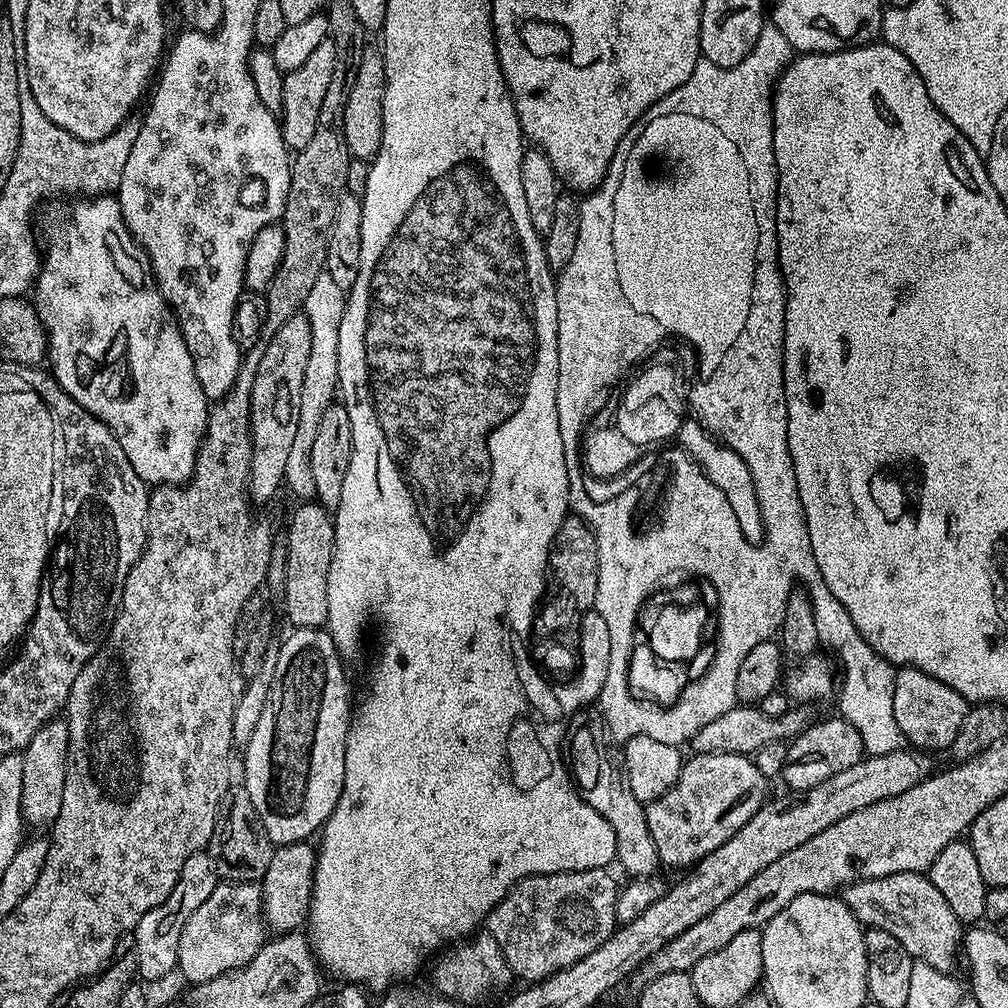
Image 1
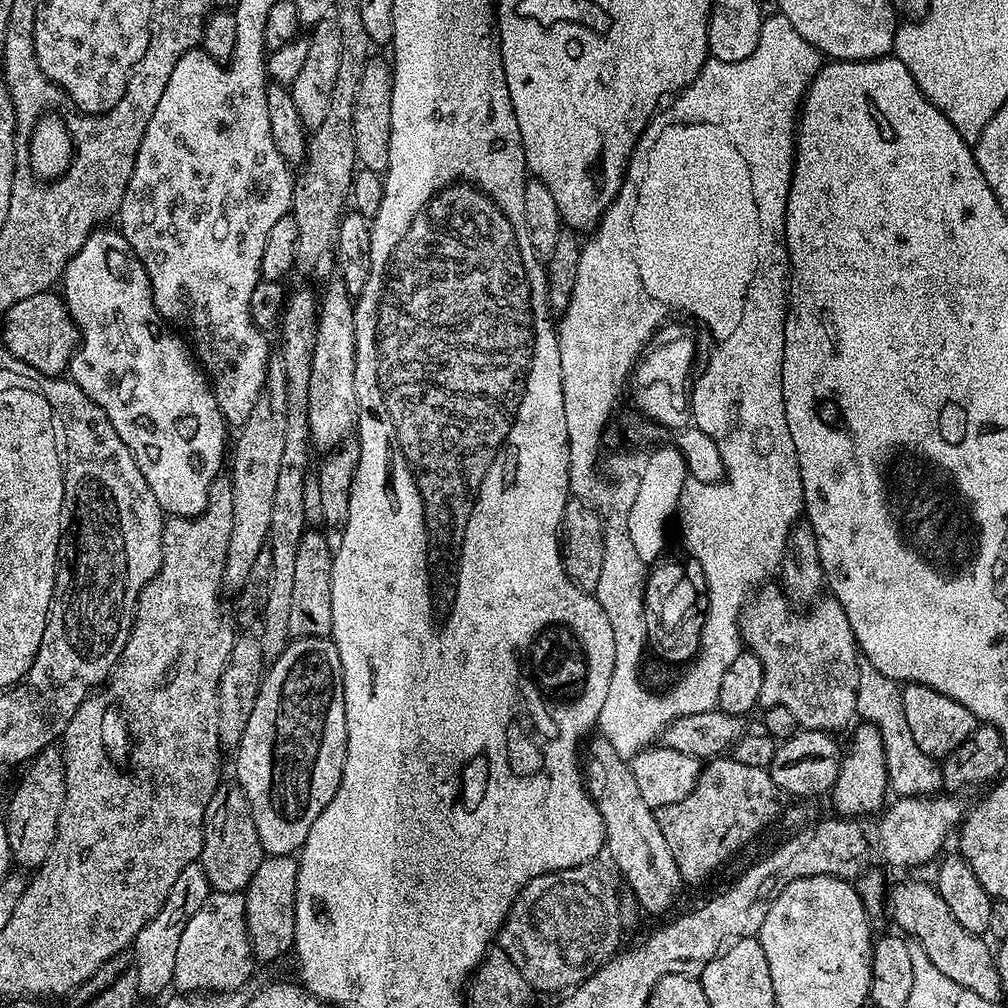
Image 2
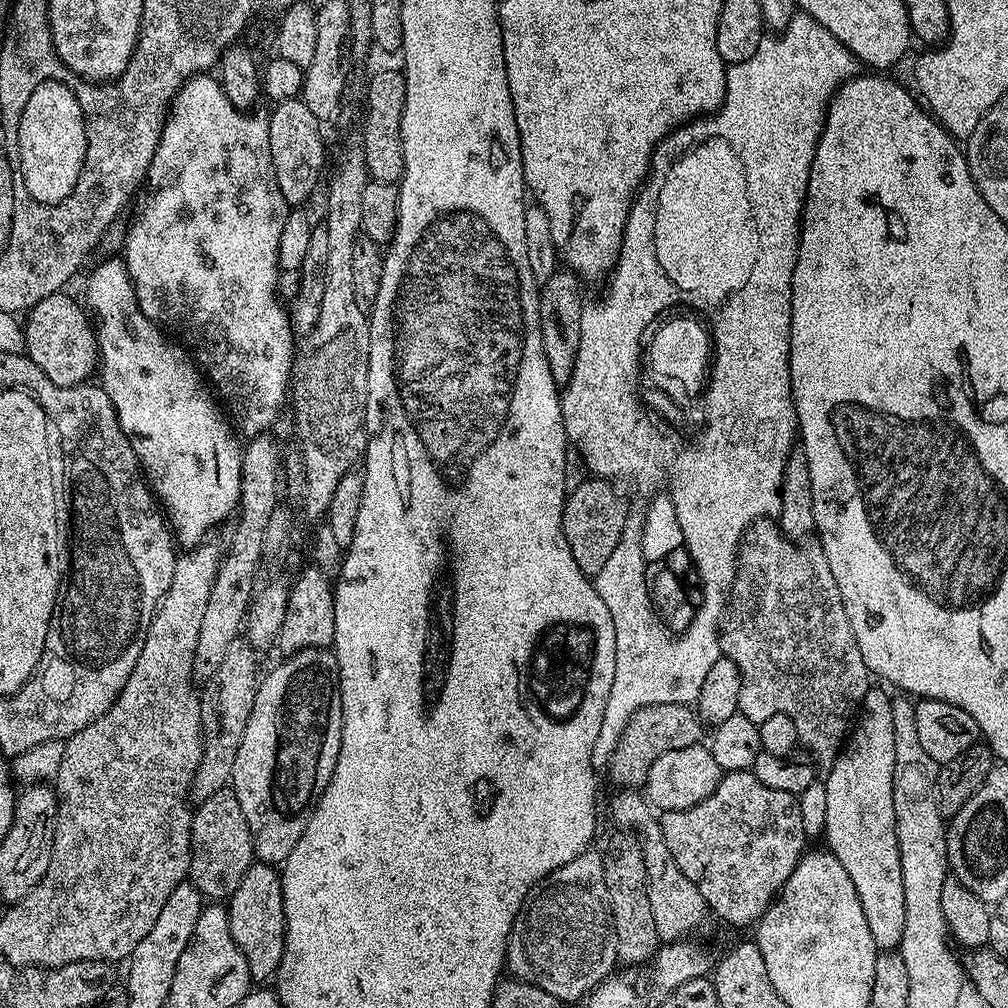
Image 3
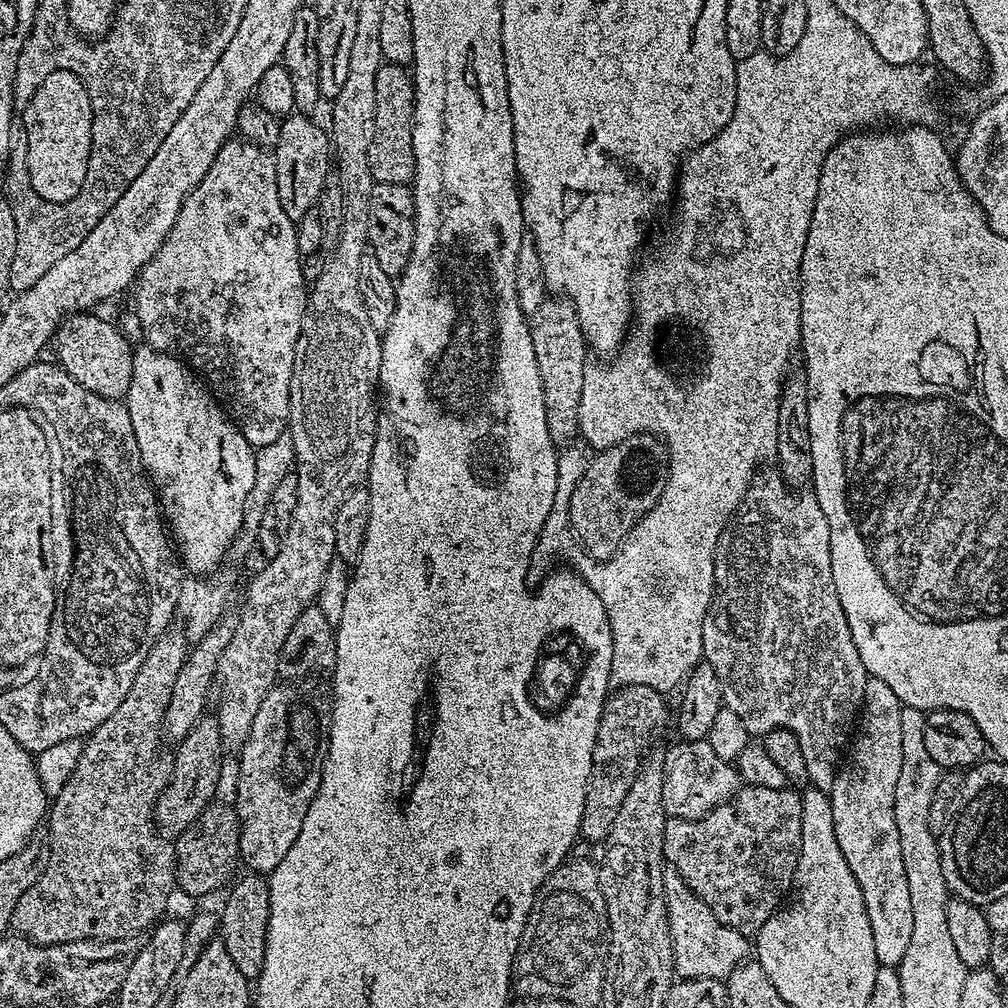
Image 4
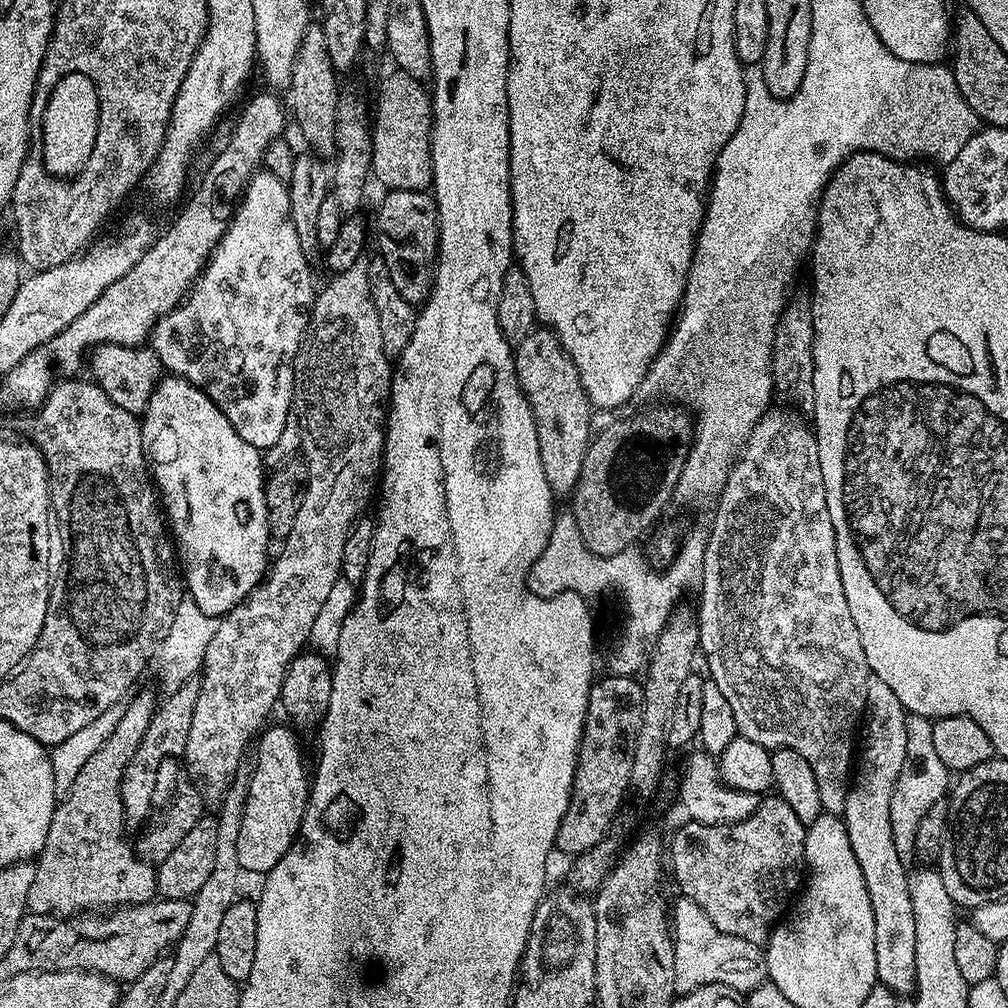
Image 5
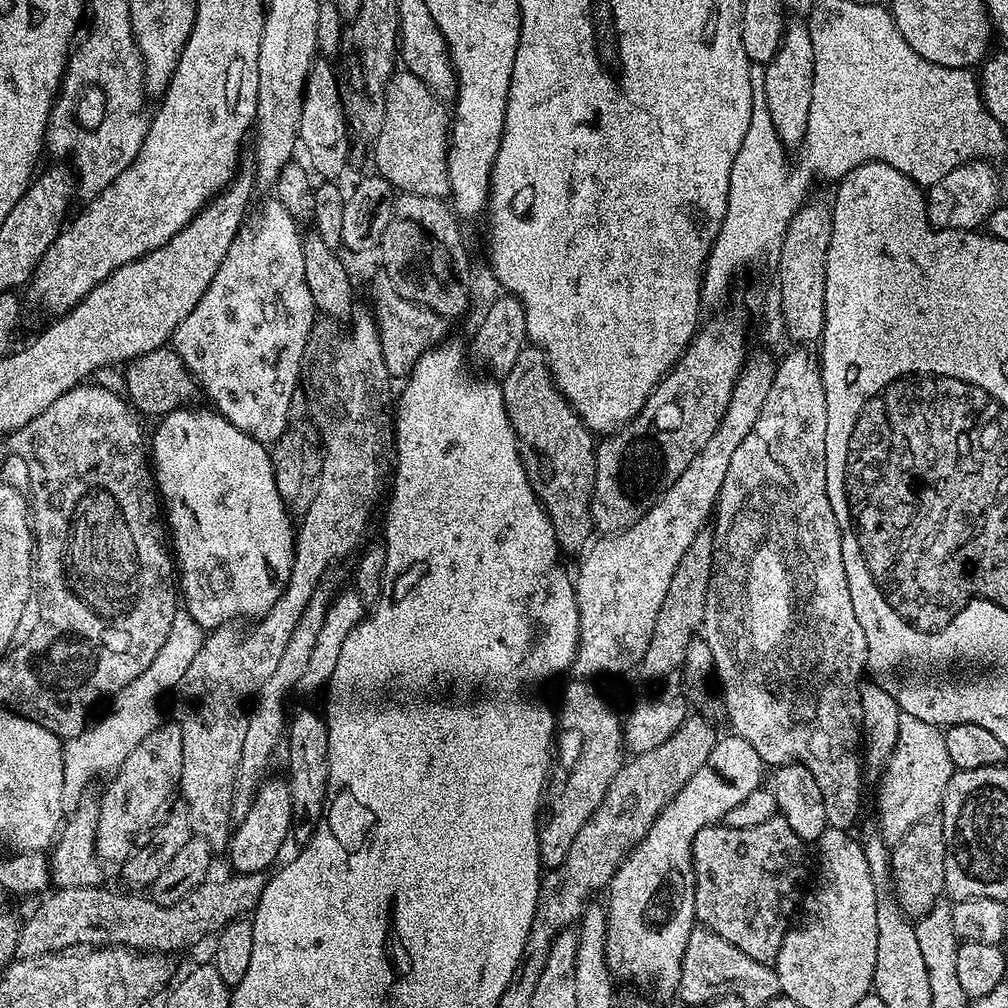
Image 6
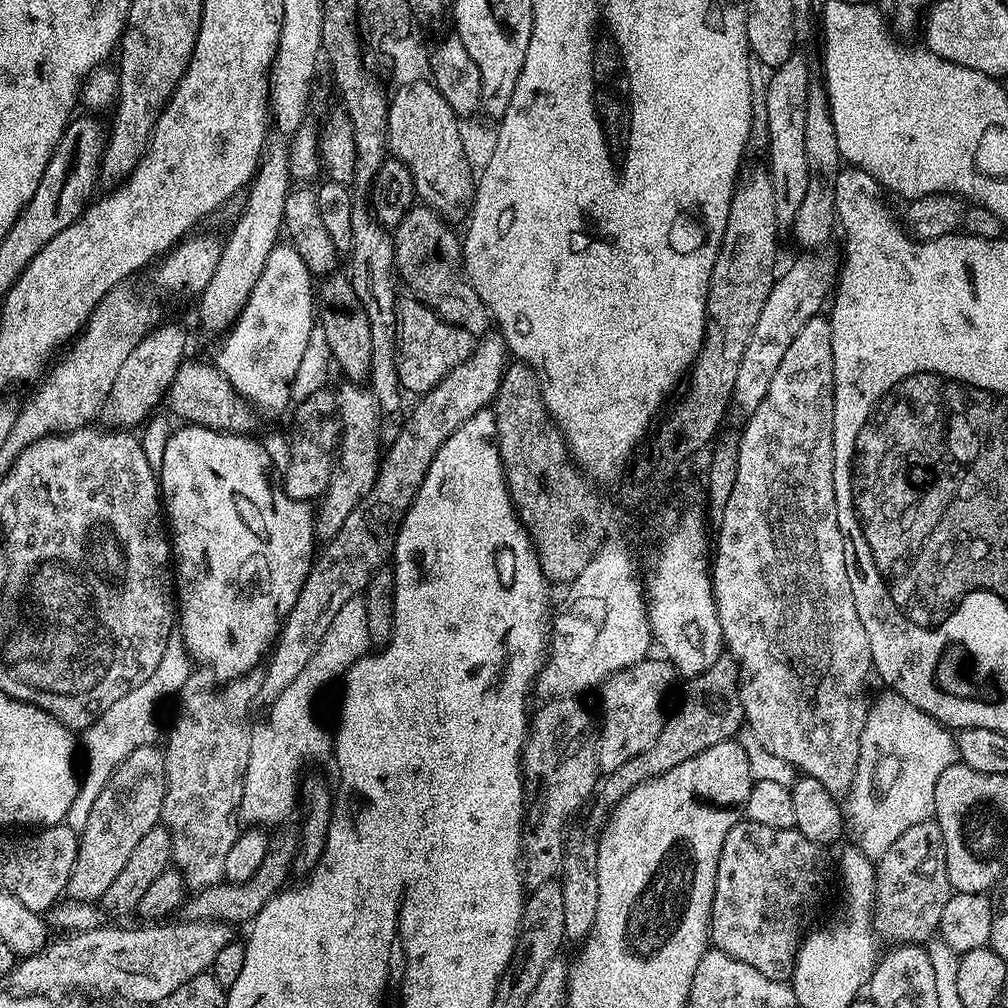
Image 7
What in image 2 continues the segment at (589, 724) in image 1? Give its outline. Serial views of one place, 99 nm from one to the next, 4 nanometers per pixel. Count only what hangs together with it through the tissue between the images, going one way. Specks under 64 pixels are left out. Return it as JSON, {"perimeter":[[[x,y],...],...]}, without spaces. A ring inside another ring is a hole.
{"perimeter":[[[593,735],[588,742],[588,749],[582,752],[582,775],[589,796],[602,814],[607,855],[612,855],[615,871],[624,875],[627,891],[643,911],[645,908],[648,912],[668,912],[680,896],[682,881],[678,862],[674,862],[674,854],[670,854],[670,846],[666,846],[666,838],[662,838],[655,811],[642,799],[629,761],[618,758],[614,746],[602,735]]]}

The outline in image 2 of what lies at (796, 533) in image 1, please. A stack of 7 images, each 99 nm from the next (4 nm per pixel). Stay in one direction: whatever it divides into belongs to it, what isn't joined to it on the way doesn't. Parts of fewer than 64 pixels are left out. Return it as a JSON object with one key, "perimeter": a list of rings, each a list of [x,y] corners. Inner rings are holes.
{"perimeter":[[[779,14],[765,15],[758,46],[754,46],[754,54],[750,54],[750,58],[742,58],[742,62],[708,59],[694,78],[694,82],[679,93],[667,107],[657,111],[652,121],[644,128],[643,134],[637,138],[636,144],[632,147],[632,157],[628,159],[628,168],[624,172],[624,184],[620,187],[620,193],[600,217],[591,233],[593,236],[583,241],[578,258],[578,278],[574,278],[574,290],[562,314],[561,320],[564,321],[559,321],[558,324],[562,358],[562,398],[568,435],[568,486],[573,497],[583,500],[608,523],[604,529],[602,578],[598,578],[594,595],[602,610],[606,610],[606,618],[610,618],[610,627],[614,630],[614,662],[610,669],[610,691],[599,705],[598,732],[606,738],[606,742],[610,742],[610,746],[614,746],[614,754],[618,754],[618,758],[629,762],[642,749],[649,747],[649,744],[655,741],[652,739],[655,736],[657,739],[664,728],[670,726],[670,722],[686,718],[690,714],[710,712],[717,707],[718,686],[722,686],[722,674],[726,674],[730,662],[734,662],[734,658],[738,658],[742,650],[740,611],[744,609],[753,593],[767,581],[764,579],[781,567],[790,530],[804,512],[800,467],[794,450],[794,438],[790,438],[790,426],[786,426],[786,402],[782,398],[784,327],[788,317],[790,295],[784,219],[792,181],[792,161],[796,158],[796,125],[800,106],[804,95],[808,93],[812,79],[820,73],[821,67],[822,53],[810,42],[806,42],[806,38],[802,38],[802,34],[794,30],[792,23]],[[689,430],[698,430],[698,436],[706,436],[706,444],[712,440],[712,446],[716,448],[720,460],[720,474],[716,480],[704,480],[698,474],[689,474],[685,478],[678,511],[680,532],[684,535],[685,546],[688,547],[687,555],[696,564],[700,563],[700,568],[704,571],[702,580],[706,585],[706,611],[709,614],[720,614],[720,660],[693,659],[687,665],[688,673],[669,692],[651,692],[640,681],[640,663],[644,660],[644,648],[646,652],[648,644],[648,620],[644,617],[646,564],[640,561],[635,553],[627,526],[621,520],[632,507],[635,491],[639,486],[640,468],[638,460],[636,462],[636,455],[641,452],[640,456],[645,458],[659,453],[664,447],[674,450],[684,441],[685,433]],[[871,666],[861,667],[860,688],[856,691],[856,716],[861,721],[872,724],[882,734],[882,746],[886,754],[886,770],[888,771],[889,789],[897,797],[901,796],[934,796],[941,791],[944,782],[944,773],[941,765],[935,759],[922,750],[918,750],[918,745],[914,742],[914,737],[910,734],[910,726],[906,723],[906,710],[902,710],[902,688],[899,683],[886,674],[874,670]]]}

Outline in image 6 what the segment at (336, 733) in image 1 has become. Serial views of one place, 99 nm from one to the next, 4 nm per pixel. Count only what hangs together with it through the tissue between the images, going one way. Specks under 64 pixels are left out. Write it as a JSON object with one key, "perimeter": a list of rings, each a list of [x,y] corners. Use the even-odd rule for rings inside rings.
{"perimeter":[[[276,780],[270,781],[269,784],[261,783],[256,789],[256,795],[252,797],[250,814],[246,814],[246,818],[242,818],[242,822],[235,825],[228,841],[226,855],[232,863],[231,871],[236,874],[267,873],[277,863],[276,855],[279,854],[284,839],[289,839],[292,829],[292,803],[287,783],[280,781],[279,784]]]}

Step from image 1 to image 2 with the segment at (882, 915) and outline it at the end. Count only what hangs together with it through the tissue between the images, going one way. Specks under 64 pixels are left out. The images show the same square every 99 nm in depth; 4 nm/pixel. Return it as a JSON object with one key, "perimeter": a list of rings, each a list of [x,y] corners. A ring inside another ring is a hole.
{"perimeter":[[[904,880],[901,884],[891,885],[886,896],[886,908],[892,912],[892,920],[899,931],[909,941],[918,943],[926,950],[926,958],[946,974],[946,978],[958,982],[965,992],[978,994],[978,998],[999,1001],[1005,995],[1002,982],[998,978],[996,958],[993,949],[988,949],[989,941],[984,936],[970,934],[970,930],[962,930],[954,914],[950,914],[950,906],[942,902],[931,883],[922,884],[918,880]]]}

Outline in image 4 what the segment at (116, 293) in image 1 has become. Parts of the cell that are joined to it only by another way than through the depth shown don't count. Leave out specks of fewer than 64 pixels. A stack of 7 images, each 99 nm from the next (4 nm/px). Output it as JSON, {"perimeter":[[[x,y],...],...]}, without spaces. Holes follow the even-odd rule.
{"perimeter":[[[141,346],[141,348],[137,347],[133,351],[132,357],[134,358],[134,374],[130,378],[130,390],[126,397],[126,407],[130,414],[130,422],[134,426],[134,438],[138,438],[138,450],[144,463],[144,470],[148,473],[149,481],[158,489],[158,500],[162,505],[167,527],[174,537],[174,544],[178,549],[178,556],[183,567],[193,577],[204,578],[209,575],[207,572],[215,570],[216,563],[219,562],[220,564],[225,559],[225,552],[234,541],[234,536],[238,534],[239,527],[242,525],[242,510],[246,503],[246,496],[250,494],[251,487],[254,486],[255,482],[256,452],[252,445],[246,442],[246,438],[240,433],[239,428],[232,423],[227,411],[218,403],[208,385],[179,356],[172,356],[169,352],[159,352],[153,348]]]}

